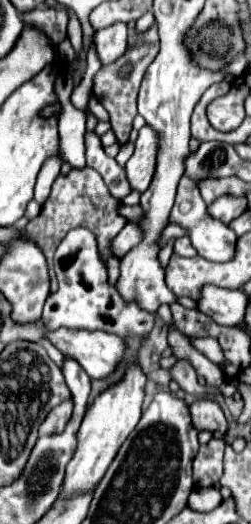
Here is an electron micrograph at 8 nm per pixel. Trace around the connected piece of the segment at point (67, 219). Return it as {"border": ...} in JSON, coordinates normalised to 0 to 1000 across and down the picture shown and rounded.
{"border":[[[331,319],[331,323],[283,323],[267,334],[235,334],[203,357],[203,372],[195,380],[179,384],[163,406],[147,418],[116,422],[100,441],[108,441],[108,452],[171,479],[187,502],[195,502],[195,525],[203,525],[203,555],[227,552],[227,532],[211,525],[211,483],[227,475],[227,468],[251,460],[259,445],[275,445],[275,437],[299,437],[299,433],[355,433],[371,437],[378,452],[386,452],[386,464],[394,464],[394,475],[402,475],[402,487],[426,490],[426,502],[434,498],[474,498],[474,490],[442,479],[442,456],[498,433],[506,418],[474,406],[474,380],[458,380],[418,345],[402,345],[402,334],[355,319]]]}

